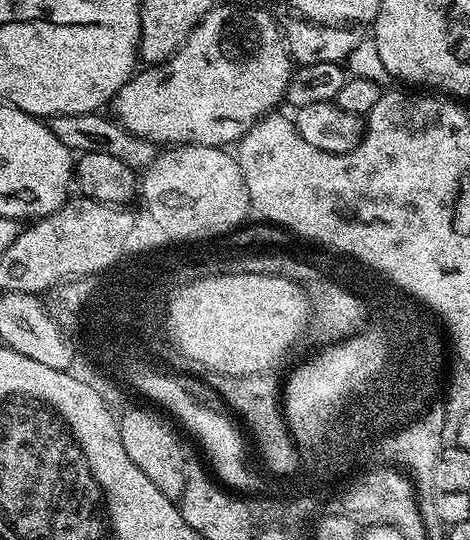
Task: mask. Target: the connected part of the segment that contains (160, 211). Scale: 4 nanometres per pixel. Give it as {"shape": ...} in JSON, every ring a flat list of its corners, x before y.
{"shape":[[198,144,178,145,161,153,144,169,139,190,144,198,145,210,153,210,157,222,163,226,165,232,173,236,181,236,181,244,191,244,199,240,207,240,217,236,224,237,240,227,251,212,249,195,243,182,242,172,238,168,237,159,227,154,226,149,199,146]]}

